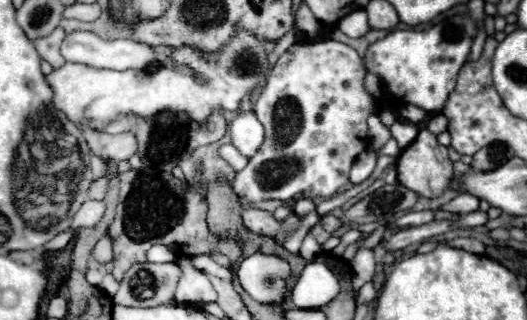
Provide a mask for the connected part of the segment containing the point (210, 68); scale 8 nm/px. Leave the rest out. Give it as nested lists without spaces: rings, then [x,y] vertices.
[[[238,31],[232,41],[218,51],[214,61],[206,61],[202,53],[192,47],[176,49],[172,59],[176,63],[190,65],[198,75],[206,75],[206,85],[196,85],[190,75],[166,65],[154,65],[150,71],[110,71],[94,69],[82,63],[64,63],[60,69],[54,69],[52,75],[48,75],[48,83],[54,89],[56,107],[62,109],[74,123],[90,119],[94,129],[102,129],[120,113],[134,113],[144,119],[152,119],[160,111],[184,111],[194,121],[202,123],[216,109],[238,111],[242,97],[260,87],[268,69],[264,41],[248,31]]]

